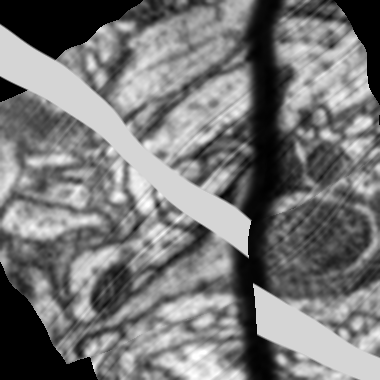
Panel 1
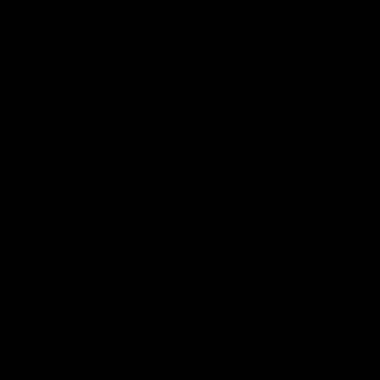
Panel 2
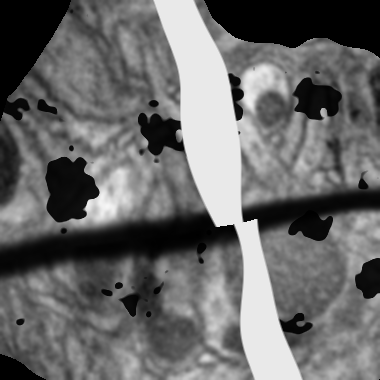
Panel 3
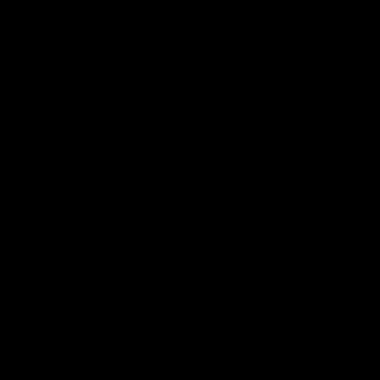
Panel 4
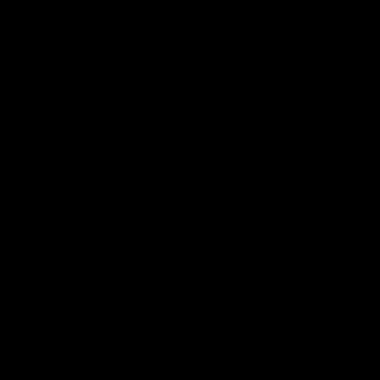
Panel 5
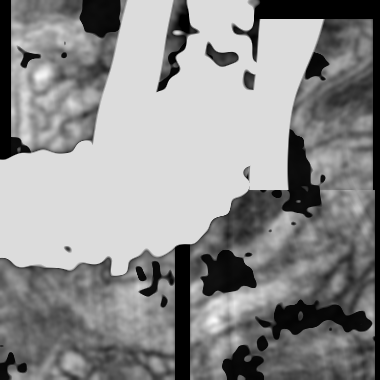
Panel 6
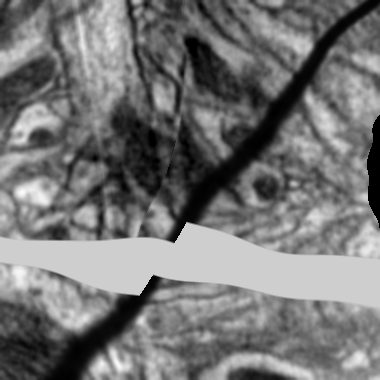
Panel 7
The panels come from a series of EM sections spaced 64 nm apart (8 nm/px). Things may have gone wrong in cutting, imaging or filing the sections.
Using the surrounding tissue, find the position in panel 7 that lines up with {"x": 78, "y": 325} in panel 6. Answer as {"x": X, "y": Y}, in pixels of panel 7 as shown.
{"x": 123, "y": 100}

